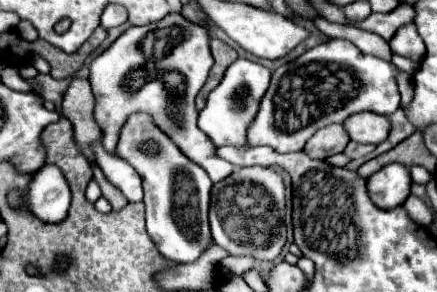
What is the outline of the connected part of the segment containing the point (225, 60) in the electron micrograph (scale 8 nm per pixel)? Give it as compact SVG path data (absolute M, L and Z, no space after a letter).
M212 38L212 40L210 40L210 52L212 52L212 56L214 56L214 66L212 66L212 70L210 70L210 76L208 76L206 84L202 86L200 94L196 96L196 108L198 108L198 110L204 108L204 102L206 102L208 94L210 94L210 90L214 90L214 88L220 84L220 78L224 76L226 68L238 58L238 54L236 54L230 46L226 46L222 40L218 40L218 38Z

